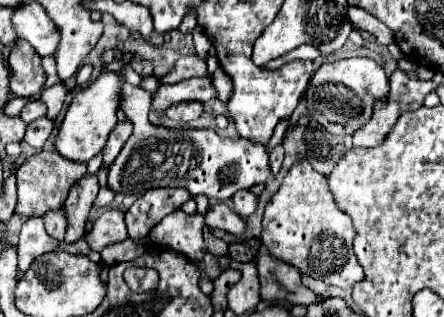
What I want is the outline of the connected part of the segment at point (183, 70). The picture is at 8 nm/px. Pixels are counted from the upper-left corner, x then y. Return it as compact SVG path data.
M197 55L181 57L173 65L173 69L159 79L159 85L173 85L173 83L189 79L189 77L203 77L205 73L207 73L207 63L201 61Z

